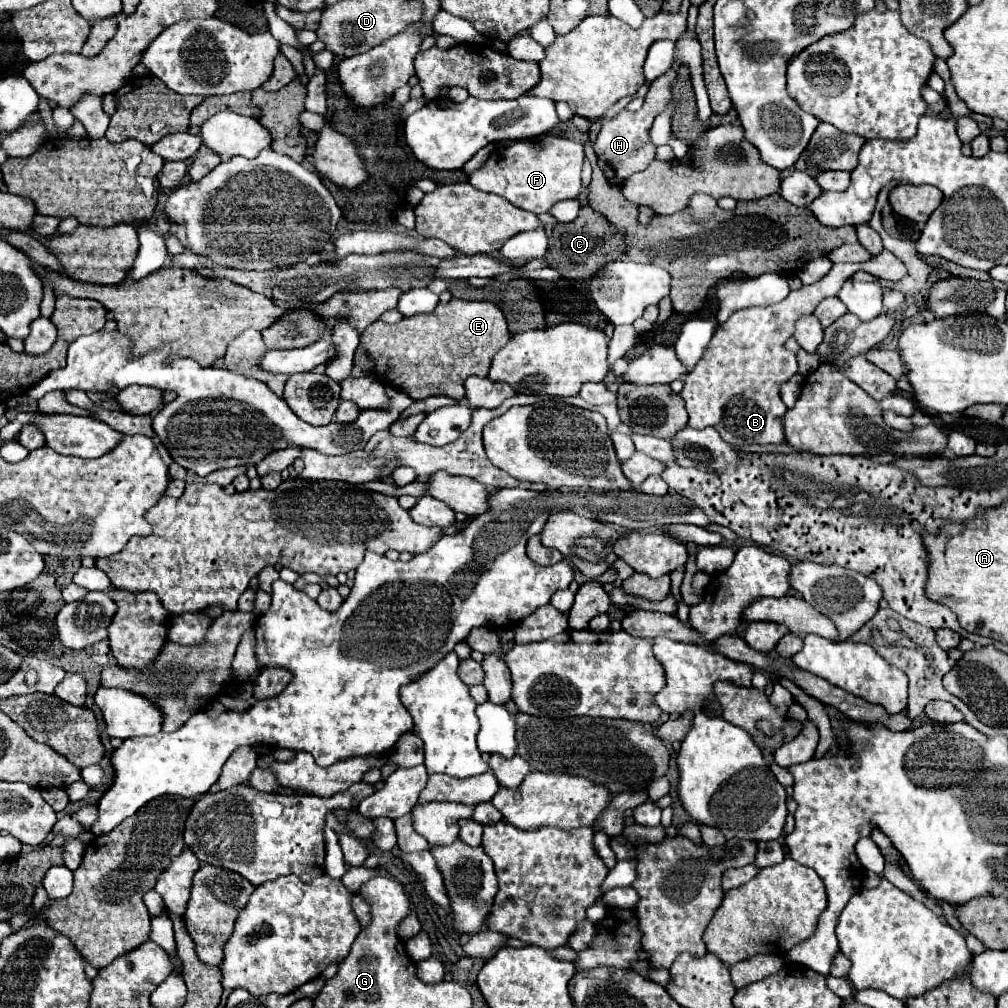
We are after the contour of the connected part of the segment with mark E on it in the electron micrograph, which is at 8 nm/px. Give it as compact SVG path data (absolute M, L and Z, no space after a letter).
M451 299L449 303L439 303L431 313L419 313L415 317L405 317L395 325L375 321L369 325L361 337L361 347L375 361L375 377L383 385L399 385L413 399L427 399L433 395L447 395L453 399L465 399L465 379L471 375L487 377L493 355L505 347L511 339L505 315L499 307L485 301L463 301Z

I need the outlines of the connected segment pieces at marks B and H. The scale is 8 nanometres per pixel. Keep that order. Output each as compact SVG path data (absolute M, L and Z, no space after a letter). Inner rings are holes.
M883 251L879 257L869 259L867 263L833 265L823 279L791 291L783 301L767 307L757 305L739 309L725 323L721 323L713 333L701 361L685 377L681 397L687 405L689 427L715 427L731 447L783 443L783 415L787 407L779 397L779 387L797 373L797 359L785 349L785 341L793 337L795 321L799 317L811 315L823 297L837 295L843 281L859 269L885 281L901 281L907 275L903 261L889 251Z
M669 69L665 75L657 77L651 83L649 93L645 95L645 103L643 103L643 107L639 111L631 113L631 111L623 109L615 119L603 121L603 127L601 127L601 131L597 135L597 141L595 141L595 153L597 153L599 165L605 169L603 173L607 175L607 181L611 185L623 185L623 181L627 177L631 177L637 171L647 169L649 163L655 159L655 145L649 139L649 129L651 129L653 119L669 103L669 99L671 99L671 89L669 87L671 87L671 83L673 83L673 79L676 79L676 77L676 71Z

